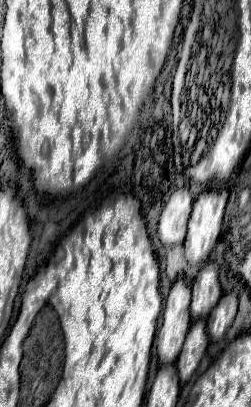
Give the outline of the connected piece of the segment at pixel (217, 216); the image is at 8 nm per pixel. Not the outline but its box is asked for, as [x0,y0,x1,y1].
[185,189,229,265]

